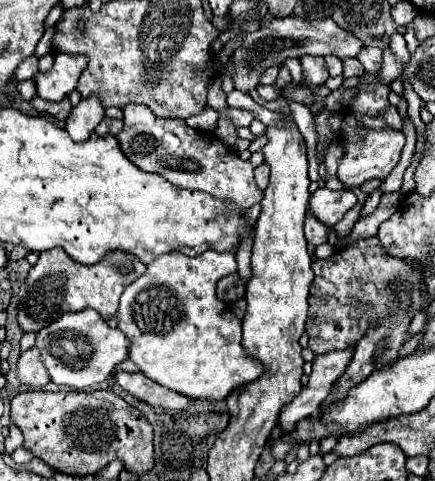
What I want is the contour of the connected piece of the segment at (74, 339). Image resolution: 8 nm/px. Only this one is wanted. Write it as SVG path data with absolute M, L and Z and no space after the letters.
M95 309L65 313L61 319L49 323L37 333L35 345L41 351L41 359L51 381L77 391L105 381L113 373L115 365L129 357L129 339L117 327L109 327L107 321L95 313Z

